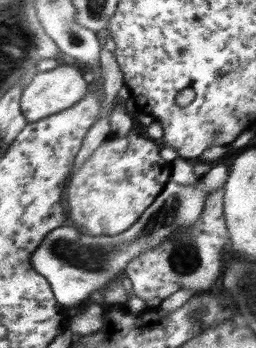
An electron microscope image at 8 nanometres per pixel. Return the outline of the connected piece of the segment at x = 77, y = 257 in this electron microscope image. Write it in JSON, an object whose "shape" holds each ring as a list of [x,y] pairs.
{"shape":[[[214,163],[194,187],[168,180],[150,207],[126,230],[118,235],[88,235],[75,225],[66,224],[48,232],[32,253],[32,269],[48,281],[58,304],[68,308],[86,306],[92,291],[102,290],[124,272],[127,264],[136,256],[154,248],[164,238],[176,234],[180,226],[192,226],[204,208],[204,200],[212,190],[222,188],[228,172],[226,163]]]}

